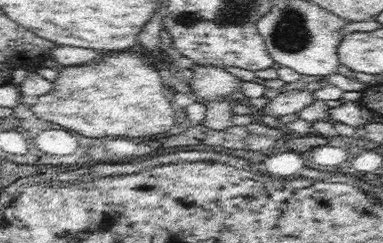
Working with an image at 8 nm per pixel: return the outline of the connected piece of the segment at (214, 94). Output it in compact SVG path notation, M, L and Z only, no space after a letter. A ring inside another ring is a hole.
M196 65L192 69L193 77L188 82L193 93L202 102L222 100L234 91L240 91L240 80L237 76L226 72L224 68L212 65Z

